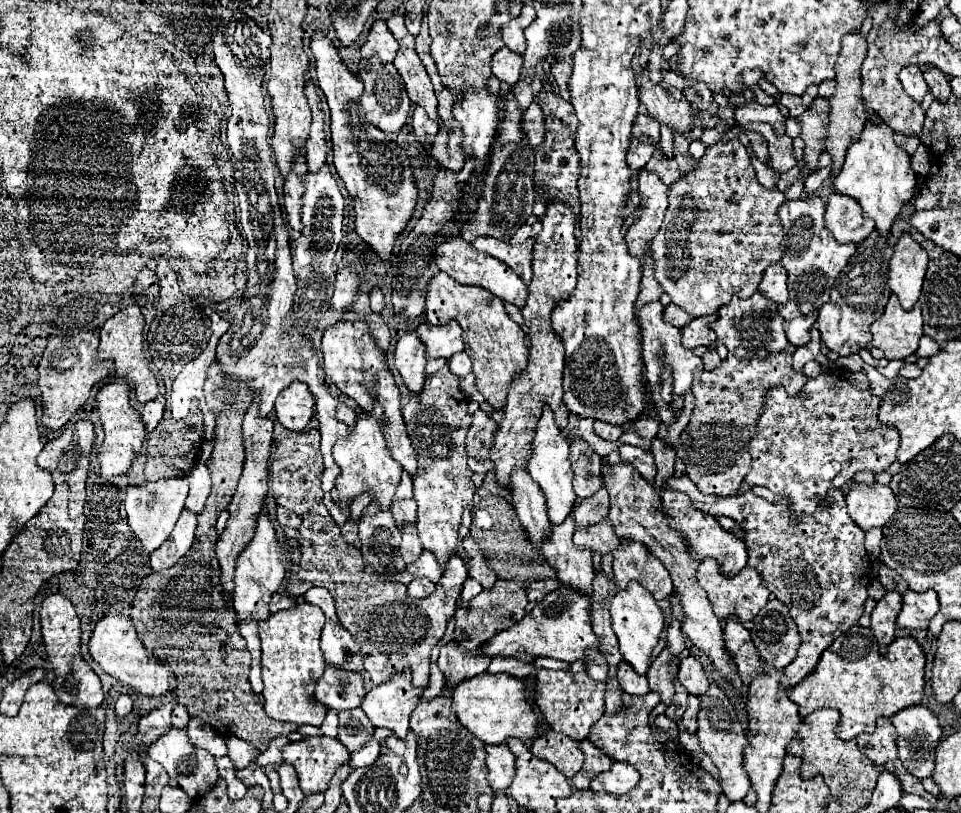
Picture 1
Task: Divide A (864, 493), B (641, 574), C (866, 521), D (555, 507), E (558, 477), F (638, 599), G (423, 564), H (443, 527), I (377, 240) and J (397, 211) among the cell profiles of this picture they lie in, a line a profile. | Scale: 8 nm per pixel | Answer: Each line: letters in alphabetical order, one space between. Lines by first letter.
A C
B
D E
F
G
H
I J

